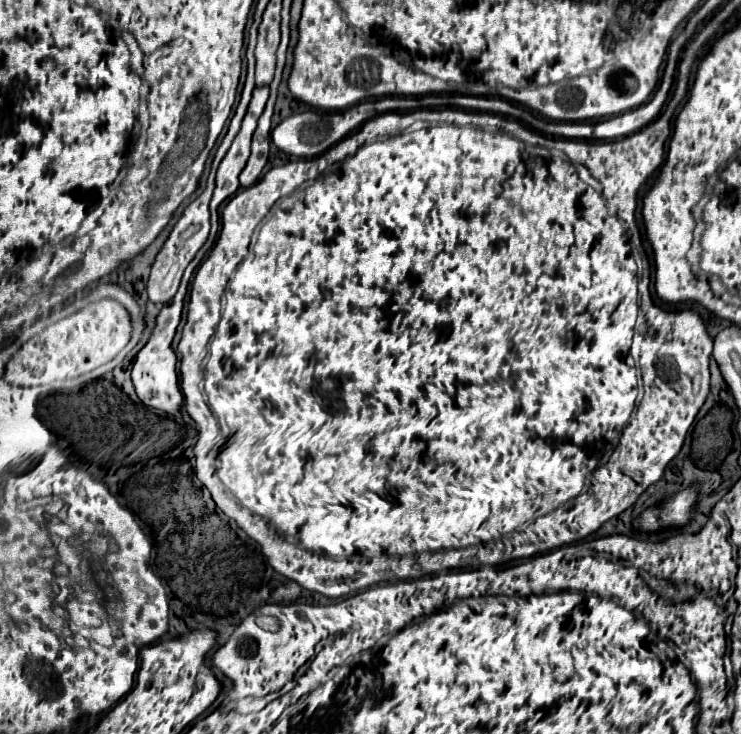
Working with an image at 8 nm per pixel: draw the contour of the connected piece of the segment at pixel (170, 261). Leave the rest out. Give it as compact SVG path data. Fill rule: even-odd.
M212 182L206 188L206 192L202 192L182 214L182 218L178 220L178 224L174 226L174 230L170 232L168 240L164 242L162 250L156 256L156 262L153 263L150 280L146 283L146 291L152 302L160 302L166 304L174 298L174 294L178 292L182 274L186 270L186 266L192 262L192 258L196 256L196 252L204 246L208 232L210 232L210 198L212 198Z

